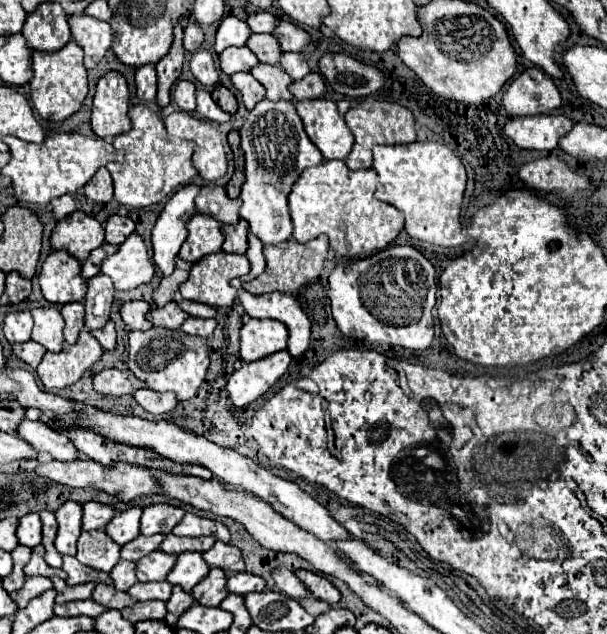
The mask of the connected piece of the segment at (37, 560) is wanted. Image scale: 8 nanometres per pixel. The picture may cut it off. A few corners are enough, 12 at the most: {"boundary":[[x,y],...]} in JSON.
{"boundary":[[41,545],[33,547],[33,557],[25,565],[25,575],[67,577],[63,569],[53,569],[43,559]]}

